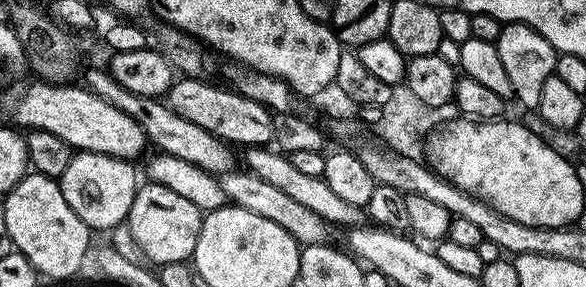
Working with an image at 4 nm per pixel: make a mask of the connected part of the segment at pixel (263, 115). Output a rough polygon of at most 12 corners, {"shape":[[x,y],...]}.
{"shape":[[187,76],[169,108],[230,146],[274,144],[274,114]]}

